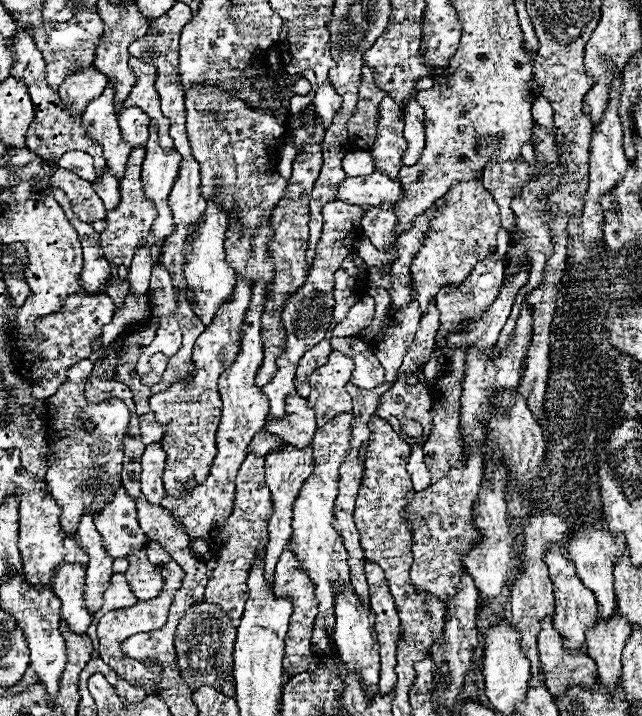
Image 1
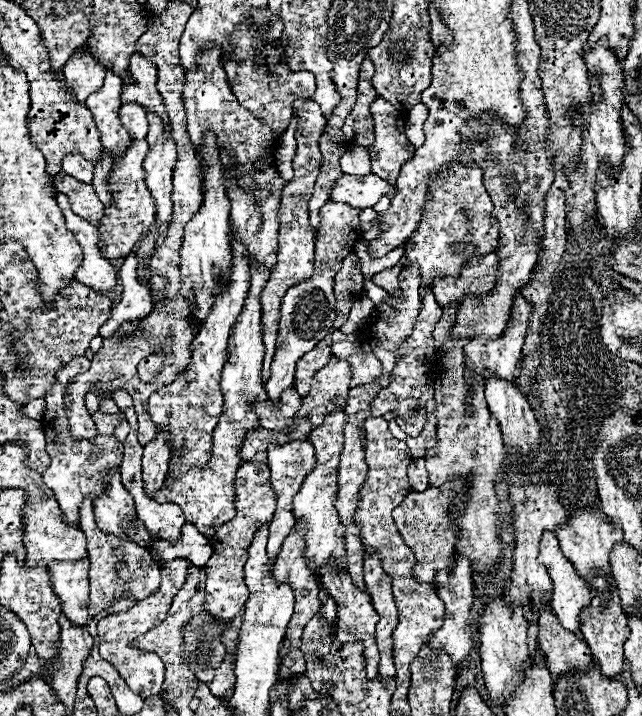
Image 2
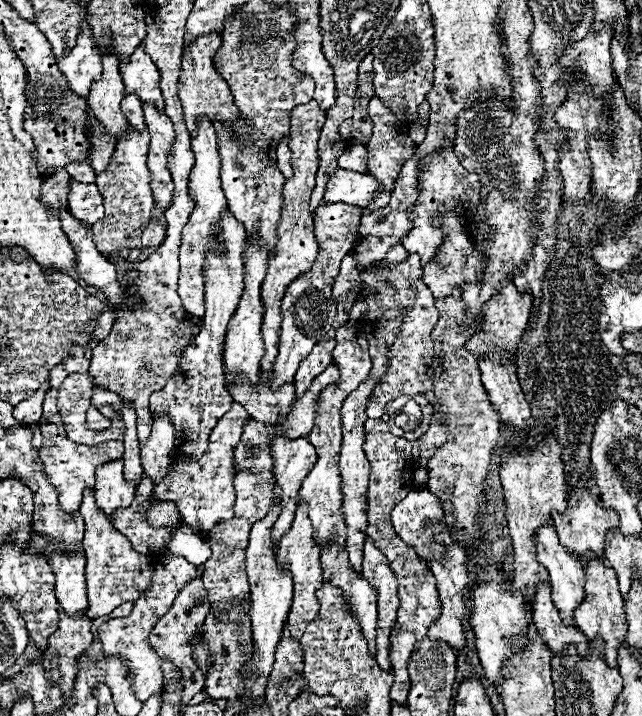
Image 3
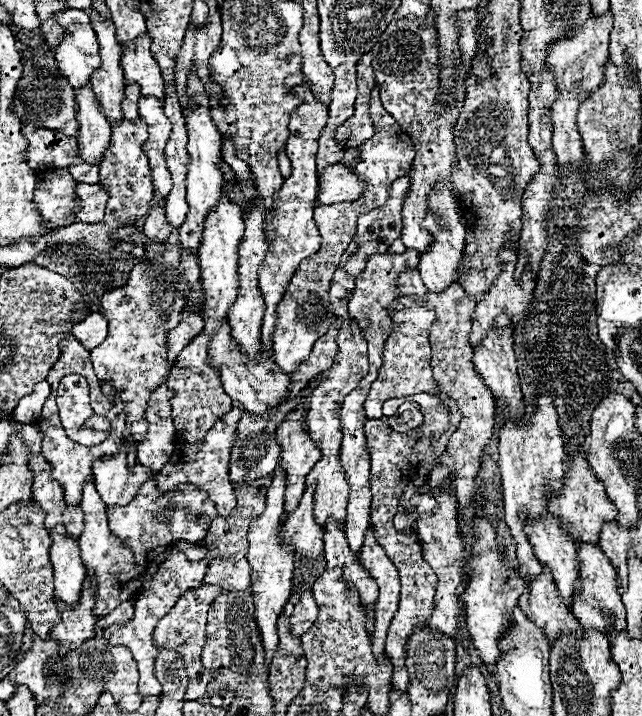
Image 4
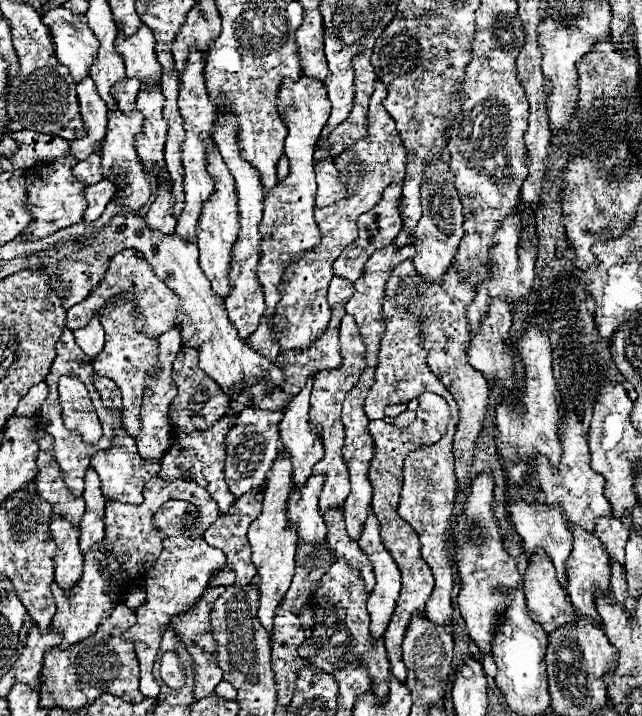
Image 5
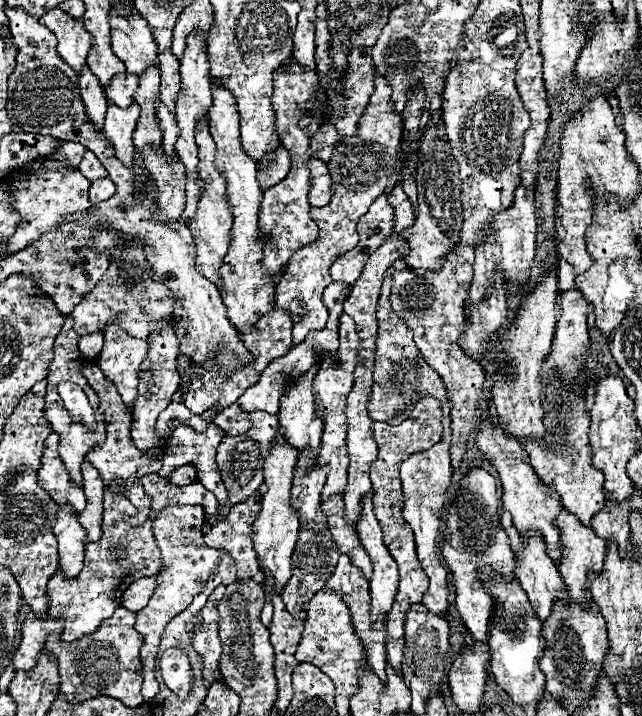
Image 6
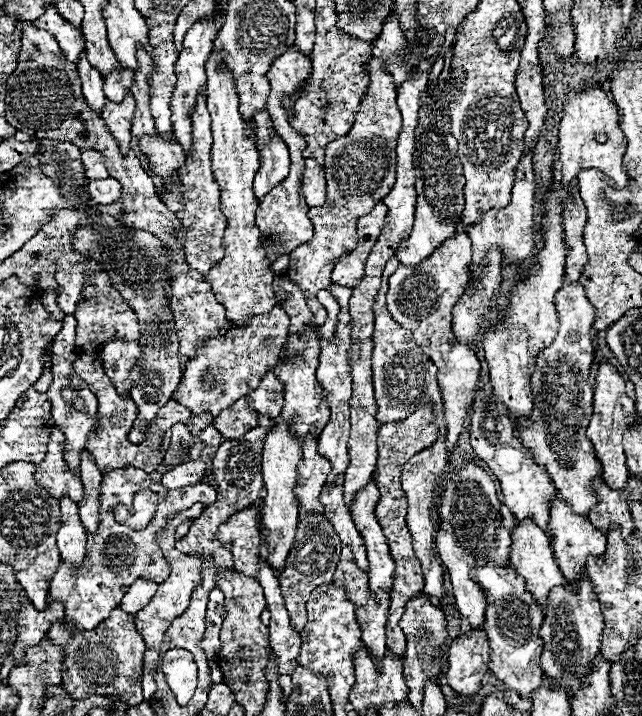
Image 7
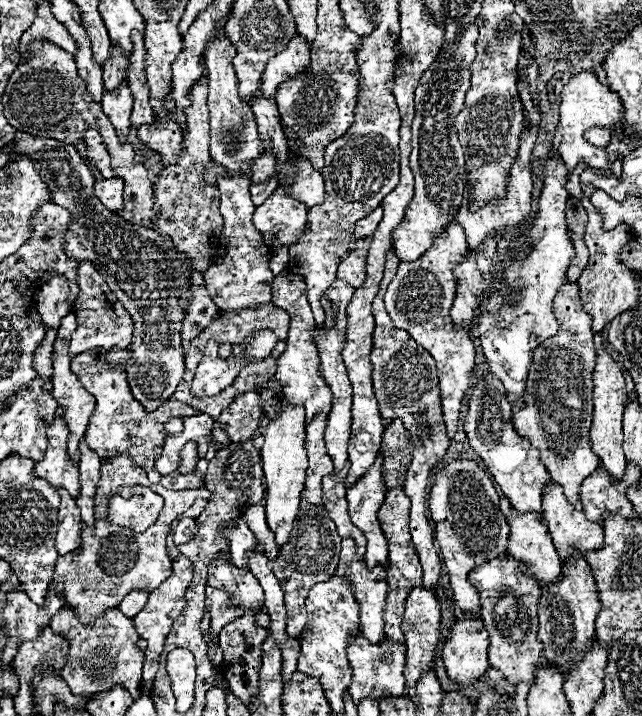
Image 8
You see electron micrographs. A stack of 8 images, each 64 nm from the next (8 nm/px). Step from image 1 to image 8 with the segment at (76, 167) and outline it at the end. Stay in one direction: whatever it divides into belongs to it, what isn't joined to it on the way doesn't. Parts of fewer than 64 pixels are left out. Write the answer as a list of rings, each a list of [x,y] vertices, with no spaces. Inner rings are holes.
[[[90,128],[90,132],[84,134],[84,140],[86,140],[86,158],[90,160],[90,164],[102,174],[102,178],[112,178],[114,174],[110,170],[110,156],[108,156],[96,128]]]

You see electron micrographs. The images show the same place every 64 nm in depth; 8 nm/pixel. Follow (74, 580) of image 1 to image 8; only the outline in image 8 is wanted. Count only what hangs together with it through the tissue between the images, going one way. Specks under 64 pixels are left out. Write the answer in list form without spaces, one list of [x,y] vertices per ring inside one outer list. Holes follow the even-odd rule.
[[[60,490],[58,492],[62,498],[60,504],[60,524],[58,524],[58,532],[56,532],[56,550],[66,556],[66,554],[74,554],[76,550],[82,548],[82,536],[80,536],[80,508],[76,506],[74,498]]]

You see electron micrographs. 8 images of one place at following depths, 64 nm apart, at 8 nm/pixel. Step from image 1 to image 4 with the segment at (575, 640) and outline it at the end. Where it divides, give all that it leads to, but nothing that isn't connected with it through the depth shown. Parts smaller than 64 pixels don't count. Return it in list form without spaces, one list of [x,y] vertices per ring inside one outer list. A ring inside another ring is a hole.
[[[544,514],[540,522],[526,526],[528,540],[540,564],[552,570],[556,588],[566,608],[572,608],[574,584],[580,580],[580,562],[576,558],[576,546],[564,536],[560,522],[552,514]]]

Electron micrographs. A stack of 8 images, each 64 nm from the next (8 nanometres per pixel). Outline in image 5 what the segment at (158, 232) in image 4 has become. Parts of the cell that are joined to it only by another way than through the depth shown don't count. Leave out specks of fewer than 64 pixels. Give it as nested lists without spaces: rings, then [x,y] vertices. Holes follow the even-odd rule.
[[[158,186],[158,196],[150,204],[146,214],[146,224],[150,230],[158,230],[162,234],[172,234],[176,228],[176,218],[172,216],[172,194],[170,188]]]

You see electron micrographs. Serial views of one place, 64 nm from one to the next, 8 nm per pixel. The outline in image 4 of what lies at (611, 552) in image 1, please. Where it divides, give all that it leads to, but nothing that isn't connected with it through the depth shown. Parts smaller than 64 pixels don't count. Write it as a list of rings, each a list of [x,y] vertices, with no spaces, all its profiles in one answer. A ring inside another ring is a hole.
[[[584,454],[574,456],[574,460],[572,460],[568,472],[566,472],[564,488],[560,492],[560,498],[552,498],[550,500],[548,512],[560,520],[562,530],[572,538],[574,544],[598,544],[602,526],[606,522],[614,522],[616,520],[616,508],[604,496],[604,486],[590,472]]]

